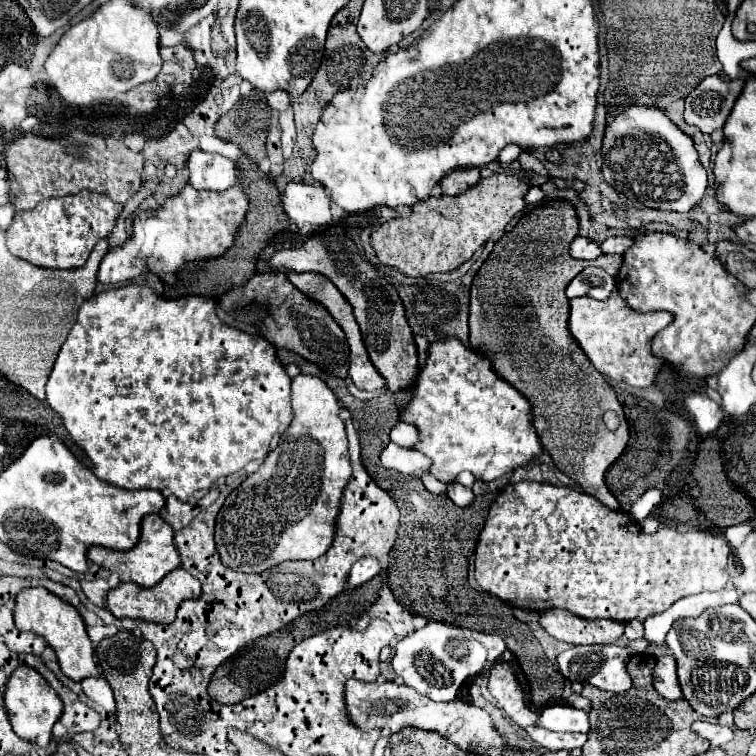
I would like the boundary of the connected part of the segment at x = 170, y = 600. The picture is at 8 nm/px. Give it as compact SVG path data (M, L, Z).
M178 567L170 575L166 575L158 585L154 585L150 589L144 589L136 583L120 583L116 589L110 589L110 593L108 593L108 609L118 619L130 617L130 619L142 619L148 623L166 625L176 619L176 609L180 607L182 601L198 599L200 593L202 593L200 581L196 577L192 577L188 571L184 571L182 567Z

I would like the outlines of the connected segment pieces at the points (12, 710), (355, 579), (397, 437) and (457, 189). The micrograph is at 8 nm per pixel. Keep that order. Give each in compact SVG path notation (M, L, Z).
M18 667L6 683L4 701L14 733L24 741L36 743L38 747L48 747L52 739L52 727L62 715L62 701L56 691L46 683L46 679L42 679L42 675L38 675L38 671L30 667Z
M360 559L358 563L354 563L354 567L348 575L348 587L354 589L354 587L364 585L374 575L378 575L378 569L380 569L380 565L378 565L376 559Z
M398 419L396 425L394 425L392 431L390 431L390 439L392 439L396 445L402 445L402 447L406 447L406 449L412 449L412 447L416 447L416 443L420 441L420 433L418 433L416 425Z
M458 169L446 175L440 183L440 189L444 195L460 195L472 185L480 181L480 171L478 169Z

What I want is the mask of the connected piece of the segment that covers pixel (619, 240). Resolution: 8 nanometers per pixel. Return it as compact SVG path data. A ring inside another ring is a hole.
M608 237L600 249L602 253L616 253L616 255L622 255L626 251L626 247L630 247L632 239L630 237Z

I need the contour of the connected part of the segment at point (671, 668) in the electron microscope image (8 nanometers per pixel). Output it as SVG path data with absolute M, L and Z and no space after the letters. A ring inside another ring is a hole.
M664 655L664 657L656 659L654 687L668 701L682 699L682 689L680 689L678 677L676 677L676 663L674 663L672 655Z

